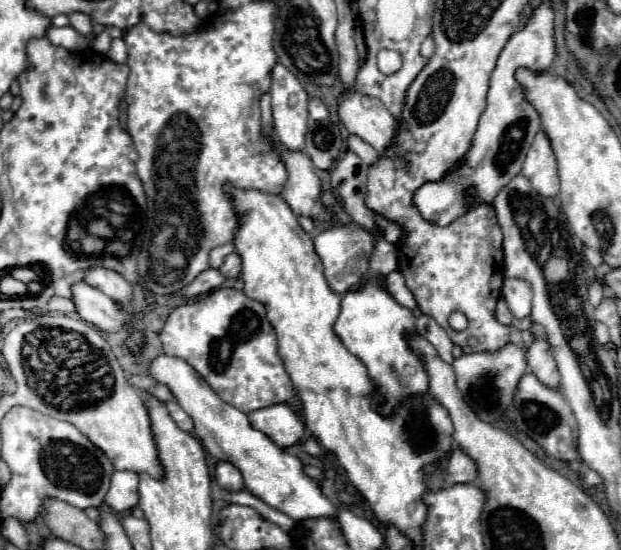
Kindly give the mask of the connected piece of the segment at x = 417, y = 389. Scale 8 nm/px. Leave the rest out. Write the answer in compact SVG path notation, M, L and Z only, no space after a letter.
M379 275L365 279L361 291L347 291L341 301L341 313L335 321L335 333L343 345L357 355L369 369L369 379L375 389L371 393L373 409L391 417L393 411L415 395L427 395L427 373L423 361L409 349L405 335L415 331L415 317L409 309L401 307L379 283Z

